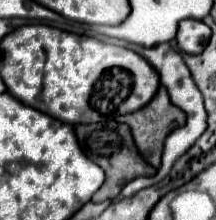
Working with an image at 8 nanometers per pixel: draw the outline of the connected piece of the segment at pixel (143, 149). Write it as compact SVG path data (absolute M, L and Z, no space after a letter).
M161 87L147 107L129 115L121 115L117 121L131 127L139 153L149 165L159 169L165 137L185 123L185 113L169 101L167 89Z

